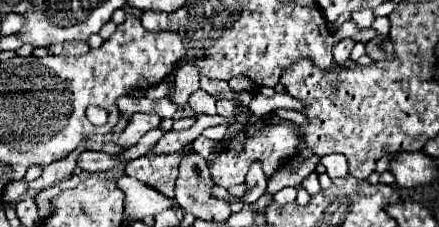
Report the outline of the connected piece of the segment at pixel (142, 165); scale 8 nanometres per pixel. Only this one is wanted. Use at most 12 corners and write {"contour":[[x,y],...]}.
{"contour":[[145,154],[127,176],[175,196],[179,154]]}

